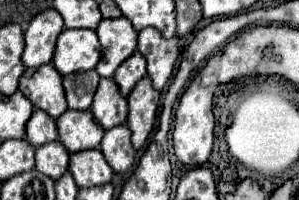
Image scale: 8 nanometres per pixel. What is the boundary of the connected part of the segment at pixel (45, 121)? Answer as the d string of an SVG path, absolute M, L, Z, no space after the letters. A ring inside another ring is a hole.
M34 110L34 114L30 116L28 124L26 124L26 140L38 148L44 144L44 140L52 142L56 140L56 126L54 126L54 118L50 118L46 112L42 110Z

